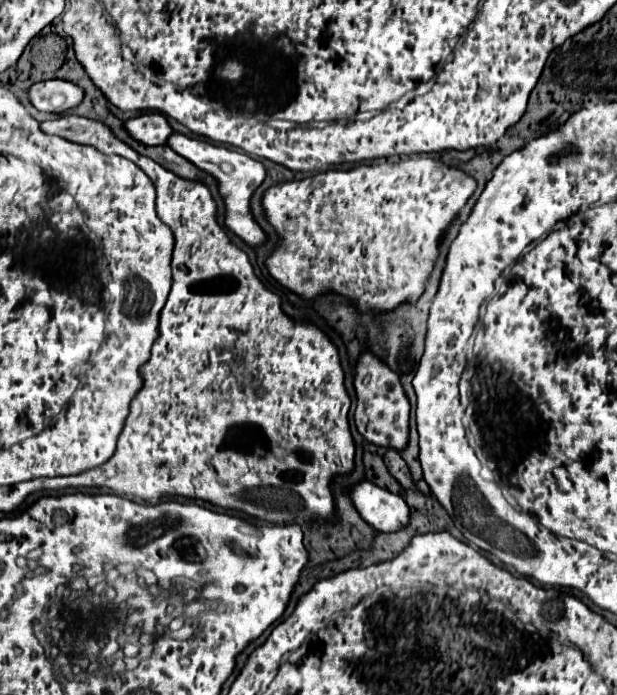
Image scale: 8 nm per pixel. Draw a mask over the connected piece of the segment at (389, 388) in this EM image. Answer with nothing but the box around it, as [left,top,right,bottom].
[354,353,410,449]

